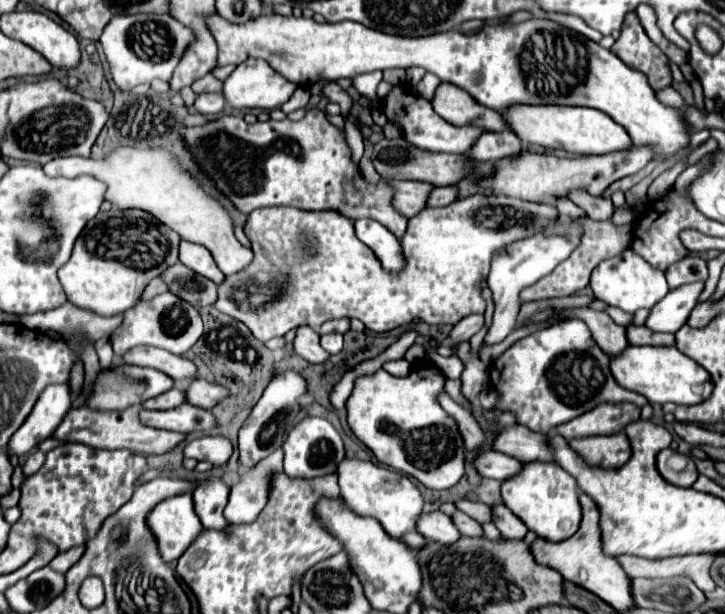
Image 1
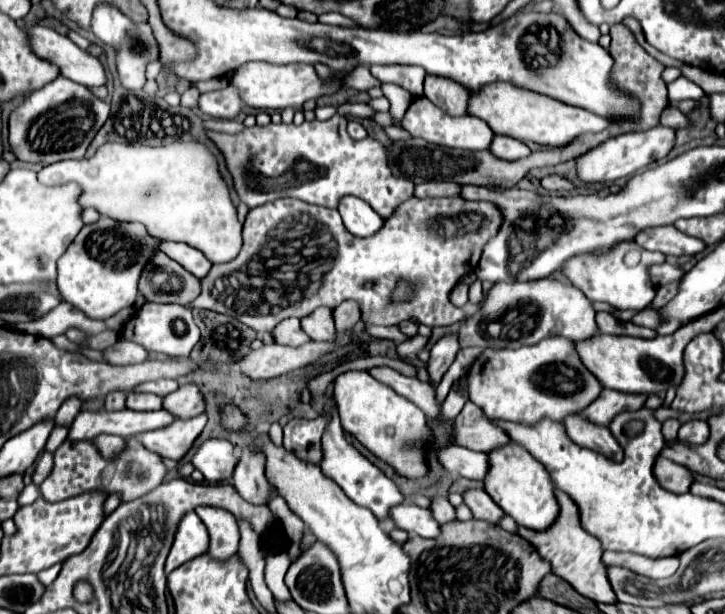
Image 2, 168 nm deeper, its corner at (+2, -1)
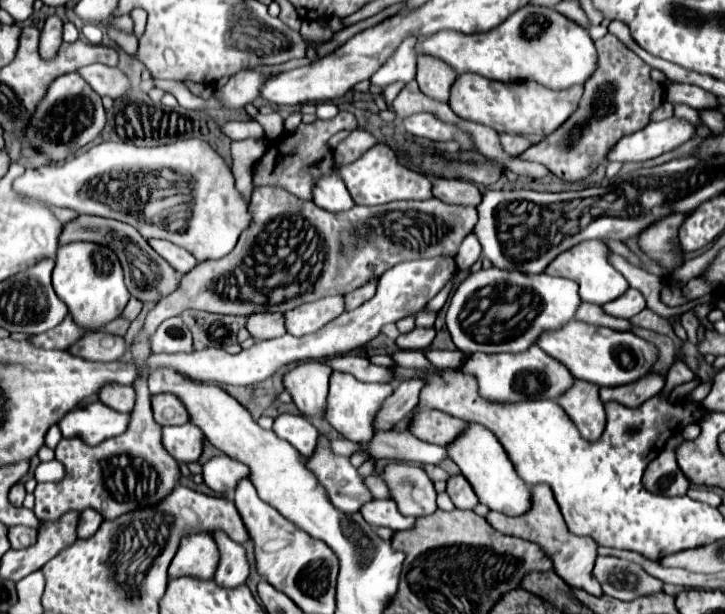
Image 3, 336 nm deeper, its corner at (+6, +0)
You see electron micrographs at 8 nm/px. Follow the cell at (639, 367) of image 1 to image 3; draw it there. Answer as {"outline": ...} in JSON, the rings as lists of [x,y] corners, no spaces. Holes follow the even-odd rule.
{"outline":[[[573,319],[573,323],[565,323],[561,331],[549,331],[549,335],[537,339],[537,345],[545,349],[547,355],[563,363],[573,377],[595,383],[599,387],[617,387],[633,383],[645,377],[657,361],[657,349],[635,333],[595,327],[577,319]]]}

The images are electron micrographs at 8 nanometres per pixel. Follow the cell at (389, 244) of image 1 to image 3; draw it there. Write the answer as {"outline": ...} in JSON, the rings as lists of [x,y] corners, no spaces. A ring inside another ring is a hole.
{"outline":[[[323,175],[313,189],[313,203],[325,211],[347,211],[355,207],[345,183],[339,175]]]}

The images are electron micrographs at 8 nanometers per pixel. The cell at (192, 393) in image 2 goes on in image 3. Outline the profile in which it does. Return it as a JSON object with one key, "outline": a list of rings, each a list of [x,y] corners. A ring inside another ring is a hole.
{"outline":[[[171,393],[153,395],[151,407],[153,407],[153,417],[159,425],[181,425],[189,421],[183,403]]]}

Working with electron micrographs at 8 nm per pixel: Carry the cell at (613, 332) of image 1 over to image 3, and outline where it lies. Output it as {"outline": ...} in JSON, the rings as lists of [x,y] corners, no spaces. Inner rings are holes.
{"outline":[[[499,267],[469,273],[451,297],[445,325],[453,343],[465,355],[483,353],[519,353],[529,349],[543,331],[559,329],[575,317],[581,303],[577,283],[563,277],[521,275],[517,271],[501,271]]]}

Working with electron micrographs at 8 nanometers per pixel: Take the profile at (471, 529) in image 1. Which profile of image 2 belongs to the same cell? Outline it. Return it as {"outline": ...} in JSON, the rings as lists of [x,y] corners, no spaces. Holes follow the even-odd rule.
{"outline":[[[433,498],[431,500],[431,512],[439,524],[447,524],[447,522],[453,522],[457,518],[455,508],[449,504],[447,498]]]}

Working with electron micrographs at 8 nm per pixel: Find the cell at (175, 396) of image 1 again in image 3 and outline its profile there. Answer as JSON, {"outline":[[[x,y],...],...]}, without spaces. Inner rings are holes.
{"outline":[[[107,383],[99,391],[99,399],[115,411],[129,413],[135,405],[135,391],[133,391],[133,387],[125,387],[119,383]]]}

